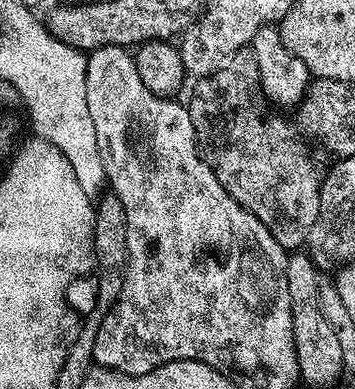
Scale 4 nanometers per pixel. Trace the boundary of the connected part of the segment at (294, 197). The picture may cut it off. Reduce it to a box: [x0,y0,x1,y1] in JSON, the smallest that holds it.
[210,50,322,253]

